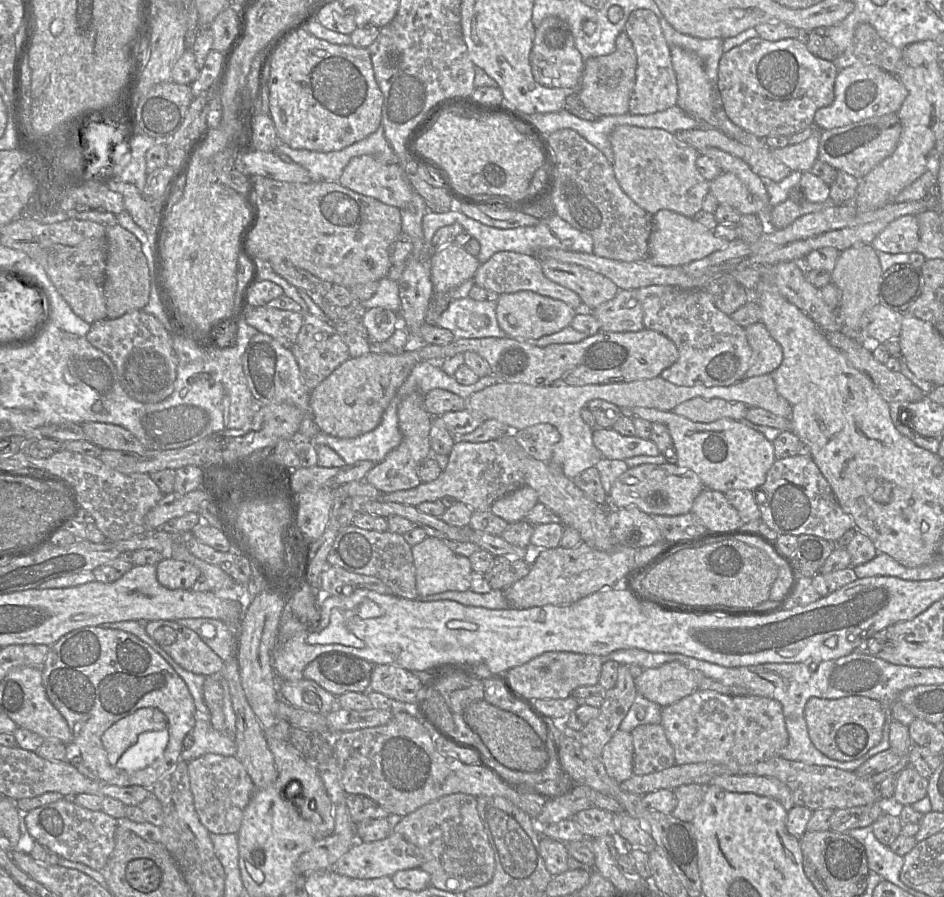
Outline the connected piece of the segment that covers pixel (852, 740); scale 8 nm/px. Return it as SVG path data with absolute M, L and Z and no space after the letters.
M848 696L839 699L811 697L805 705L804 718L809 738L816 749L832 760L846 762L861 758L881 742L887 712L888 709L879 701L864 696Z

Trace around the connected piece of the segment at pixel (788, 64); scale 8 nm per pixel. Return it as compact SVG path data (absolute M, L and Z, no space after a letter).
M752 38L722 55L718 68L716 93L719 95L720 106L729 119L743 130L761 139L793 135L814 125L816 111L833 103L838 71L832 61L815 56L808 50L806 44L796 38L778 41Z

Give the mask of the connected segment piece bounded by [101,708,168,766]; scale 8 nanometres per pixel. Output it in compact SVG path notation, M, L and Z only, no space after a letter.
M141 708L120 719L101 738L109 763L115 766L122 754L137 742L141 733L159 731L166 727L166 716L157 708Z

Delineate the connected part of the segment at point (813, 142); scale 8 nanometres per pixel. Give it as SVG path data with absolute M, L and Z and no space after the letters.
M816 129L810 138L783 148L772 149L772 155L784 163L791 171L808 172L818 160L819 135L821 130Z

